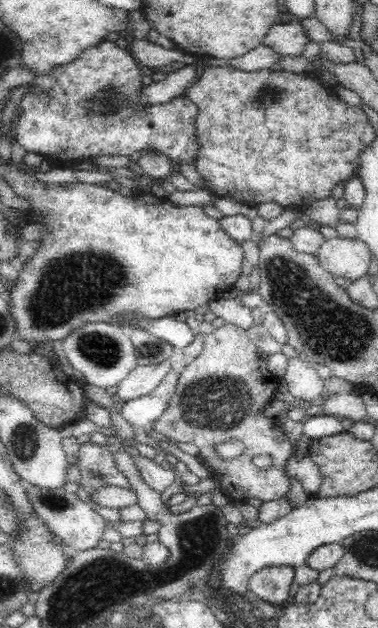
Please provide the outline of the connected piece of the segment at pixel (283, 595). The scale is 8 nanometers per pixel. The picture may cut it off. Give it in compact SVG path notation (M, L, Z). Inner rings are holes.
M270 565L258 569L247 583L253 602L263 601L271 606L287 603L290 601L289 587L293 583L294 575L294 568L286 565Z

